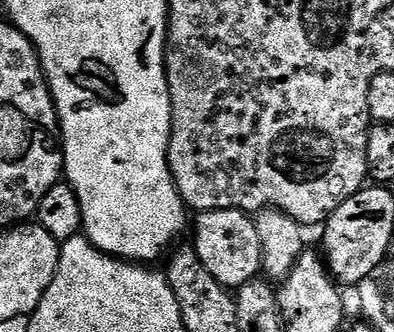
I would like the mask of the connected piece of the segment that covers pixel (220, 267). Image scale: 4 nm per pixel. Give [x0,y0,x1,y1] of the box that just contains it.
[191,210,262,290]

